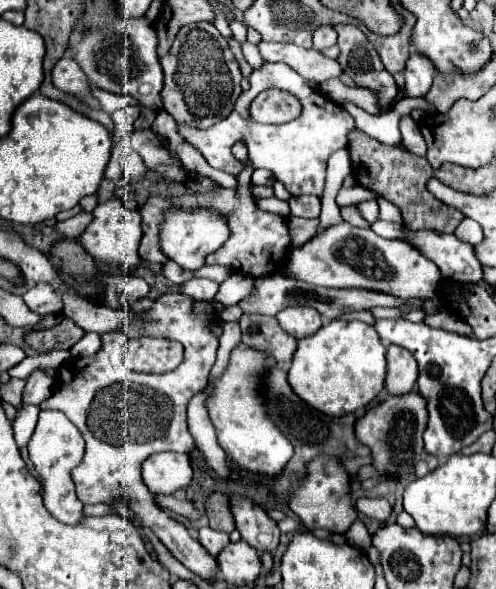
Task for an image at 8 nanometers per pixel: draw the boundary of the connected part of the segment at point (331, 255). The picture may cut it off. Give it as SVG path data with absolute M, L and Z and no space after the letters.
M348 222L330 226L318 238L292 248L286 260L286 270L294 278L316 286L364 288L402 300L428 300L438 298L442 292L442 274L438 266L412 248L412 244L380 238L372 230L362 230Z

